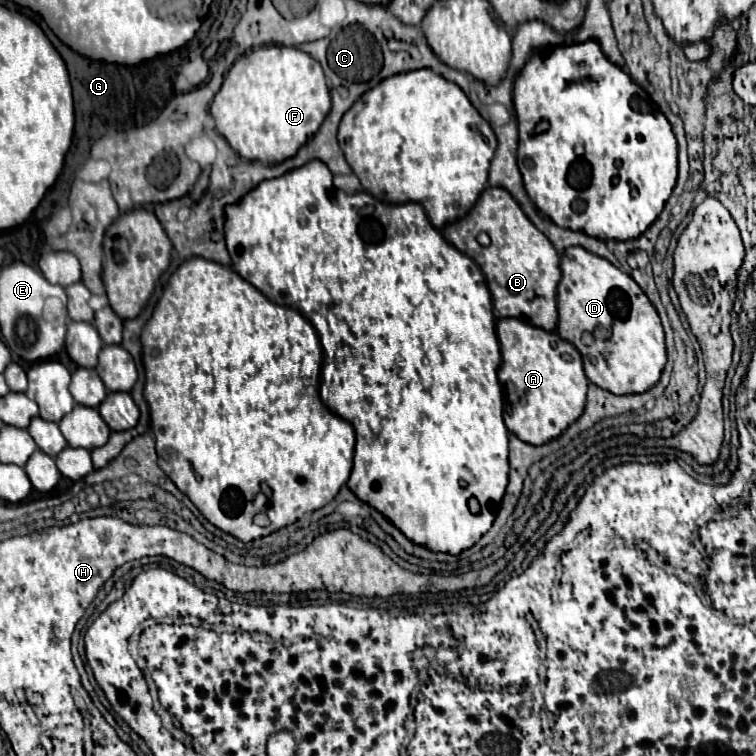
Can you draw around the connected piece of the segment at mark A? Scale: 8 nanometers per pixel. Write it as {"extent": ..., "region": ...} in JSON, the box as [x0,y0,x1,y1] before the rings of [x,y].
{"extent":[495,318,589,444],"region":[[[499,318],[495,330],[499,336],[501,358],[503,358],[499,368],[499,382],[505,394],[505,406],[503,406],[505,426],[511,432],[515,432],[521,440],[527,440],[527,444],[545,444],[557,438],[571,422],[575,422],[583,414],[585,408],[589,380],[583,372],[581,354],[571,342],[563,340],[559,334],[547,332],[517,318]]]}

